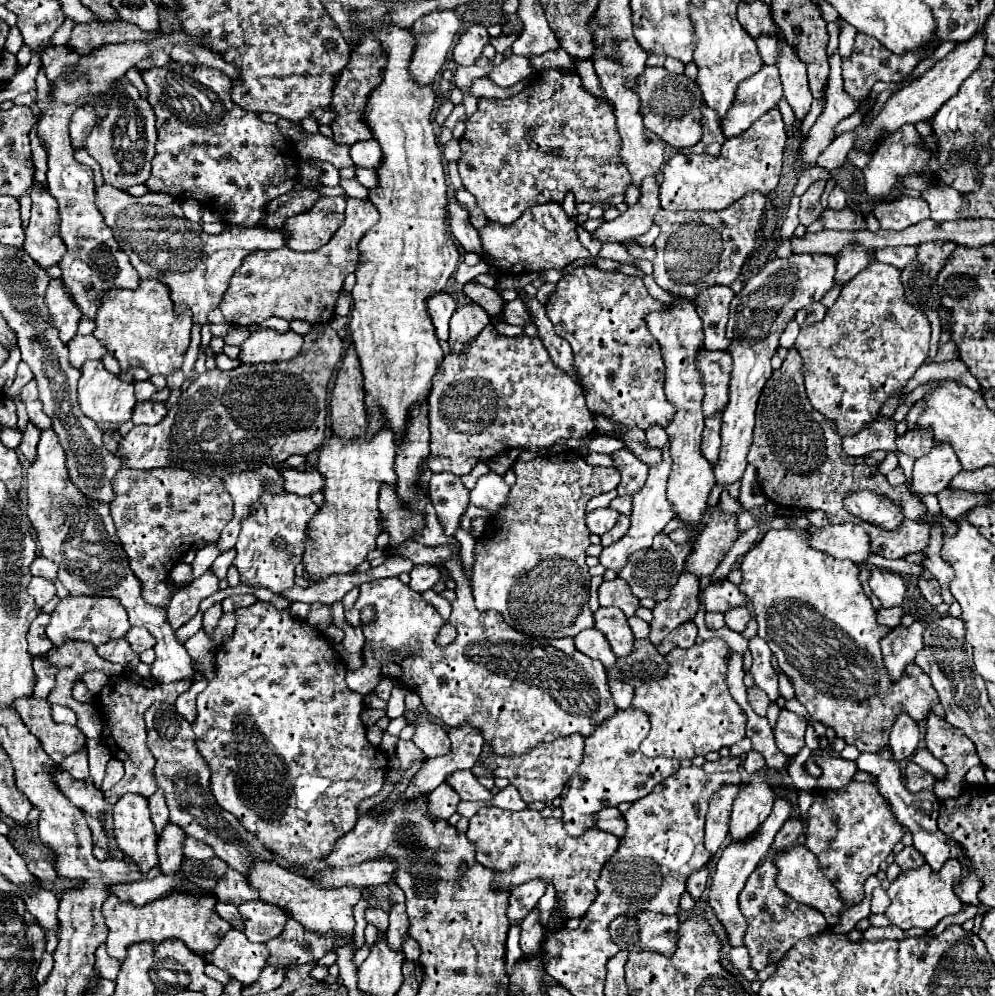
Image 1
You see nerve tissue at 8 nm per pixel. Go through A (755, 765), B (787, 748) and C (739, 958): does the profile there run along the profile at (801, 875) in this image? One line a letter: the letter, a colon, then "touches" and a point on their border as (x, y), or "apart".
A: apart
B: apart
C: apart

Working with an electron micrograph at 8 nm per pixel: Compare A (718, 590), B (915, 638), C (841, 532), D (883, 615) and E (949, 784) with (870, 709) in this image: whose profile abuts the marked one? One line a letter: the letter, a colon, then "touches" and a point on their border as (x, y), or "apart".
A: touches (745, 594)
B: touches (884, 664)
C: touches (829, 554)
D: touches (879, 623)
E: touches (934, 713)

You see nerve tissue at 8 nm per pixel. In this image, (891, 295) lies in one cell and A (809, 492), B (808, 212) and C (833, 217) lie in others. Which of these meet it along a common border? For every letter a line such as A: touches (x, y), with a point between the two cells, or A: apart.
A: touches (803, 377)
B: apart
C: apart

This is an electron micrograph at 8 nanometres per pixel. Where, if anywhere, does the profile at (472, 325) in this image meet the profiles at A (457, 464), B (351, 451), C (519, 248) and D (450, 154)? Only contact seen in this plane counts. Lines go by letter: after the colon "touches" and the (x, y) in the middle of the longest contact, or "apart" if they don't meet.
A: touches (468, 342)
B: apart
C: apart
D: apart

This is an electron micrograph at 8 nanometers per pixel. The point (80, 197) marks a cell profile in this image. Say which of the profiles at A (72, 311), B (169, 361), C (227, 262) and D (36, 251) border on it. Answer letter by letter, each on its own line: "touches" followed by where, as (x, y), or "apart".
A: touches (72, 296)
B: touches (109, 291)
C: touches (114, 236)
D: touches (59, 222)

